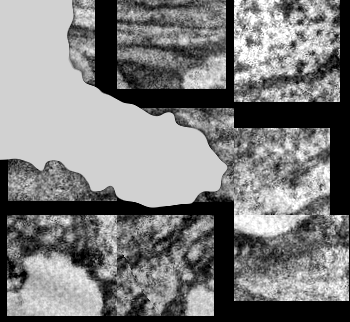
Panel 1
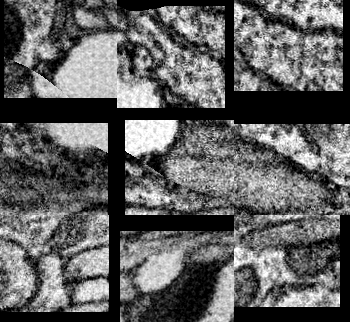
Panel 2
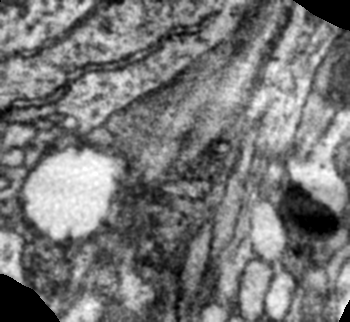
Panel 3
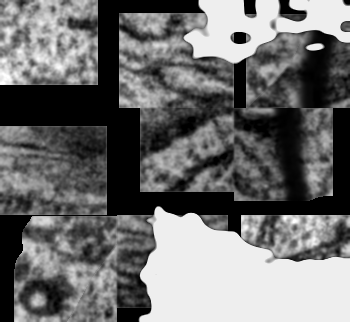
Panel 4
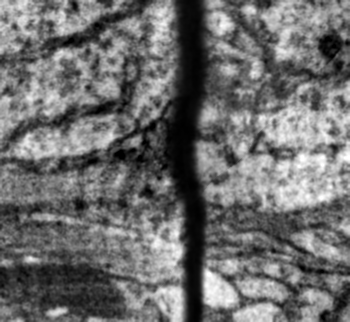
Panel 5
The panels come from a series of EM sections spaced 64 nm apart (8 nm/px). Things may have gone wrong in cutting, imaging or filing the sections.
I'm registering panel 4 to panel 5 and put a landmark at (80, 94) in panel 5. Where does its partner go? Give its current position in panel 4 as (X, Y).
(225, 176)

